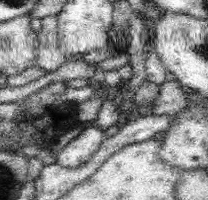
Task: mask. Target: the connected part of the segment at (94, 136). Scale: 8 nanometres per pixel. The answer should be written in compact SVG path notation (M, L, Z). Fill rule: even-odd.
M94 120L93 125L84 129L57 152L57 163L68 168L76 168L78 164L90 159L104 139L102 132L96 127L96 120Z

